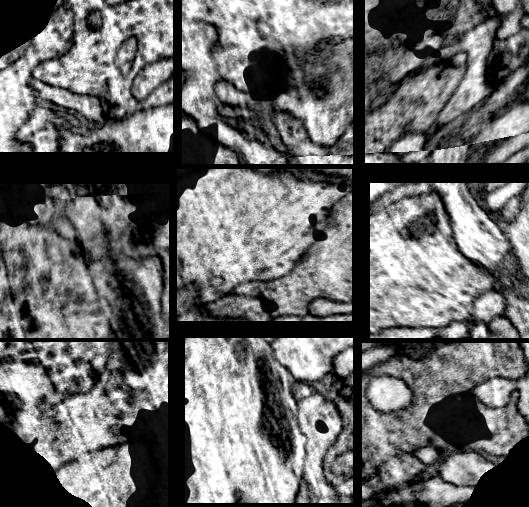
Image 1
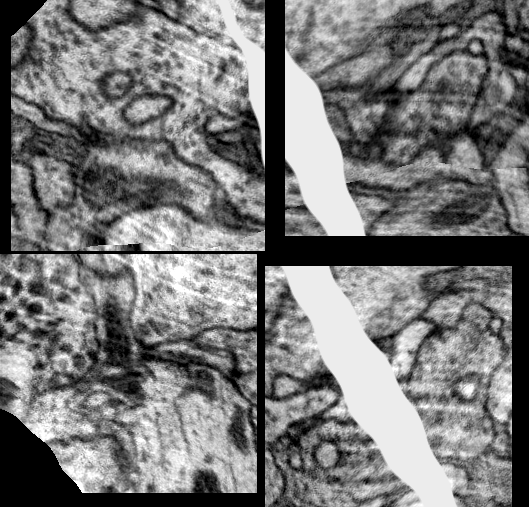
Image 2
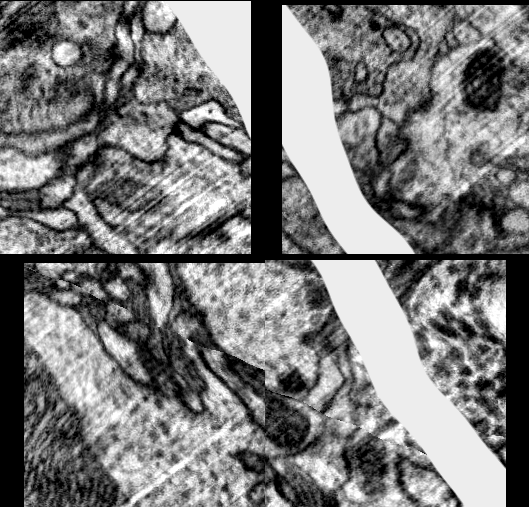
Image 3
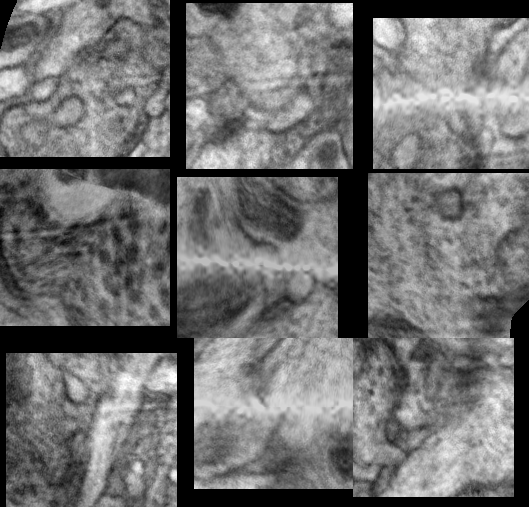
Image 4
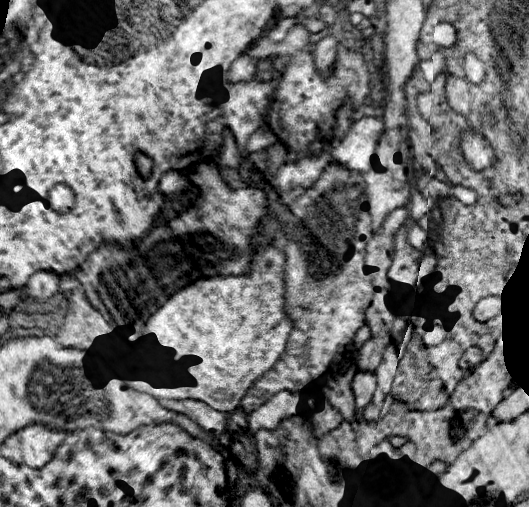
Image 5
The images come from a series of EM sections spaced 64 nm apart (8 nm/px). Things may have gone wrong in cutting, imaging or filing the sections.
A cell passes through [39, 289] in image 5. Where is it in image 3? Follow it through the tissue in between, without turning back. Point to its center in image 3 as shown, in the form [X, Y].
[289, 493]

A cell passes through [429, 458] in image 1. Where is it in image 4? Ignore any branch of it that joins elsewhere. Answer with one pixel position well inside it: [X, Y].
[41, 90]

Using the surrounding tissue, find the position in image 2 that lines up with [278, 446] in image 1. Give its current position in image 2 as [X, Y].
[242, 459]

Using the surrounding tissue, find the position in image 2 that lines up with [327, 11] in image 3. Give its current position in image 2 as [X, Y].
[379, 472]

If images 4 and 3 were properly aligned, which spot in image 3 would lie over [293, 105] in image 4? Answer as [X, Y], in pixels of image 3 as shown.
[425, 204]

